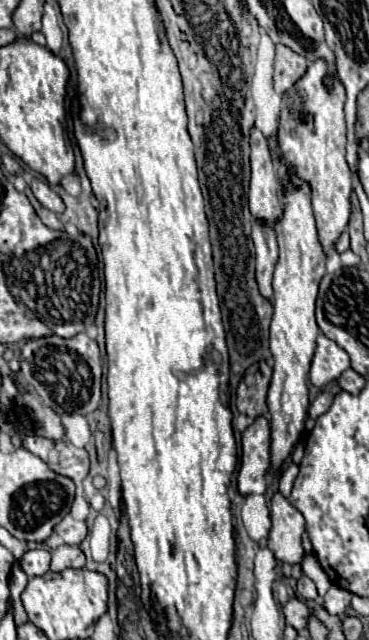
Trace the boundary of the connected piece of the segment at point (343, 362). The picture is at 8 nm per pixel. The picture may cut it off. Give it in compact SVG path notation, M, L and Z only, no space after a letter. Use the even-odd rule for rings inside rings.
M324 334L318 336L316 354L310 368L310 382L316 388L322 388L340 378L340 374L350 368L350 358L336 342L328 340Z

